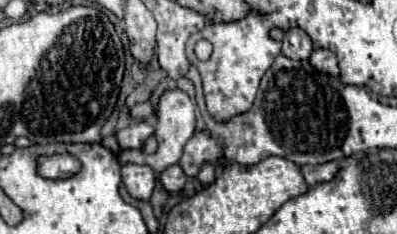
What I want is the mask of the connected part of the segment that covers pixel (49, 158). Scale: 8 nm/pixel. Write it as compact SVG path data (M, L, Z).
M58 153L58 155L44 155L38 157L38 175L46 179L68 179L76 175L82 167L82 163L72 153Z

